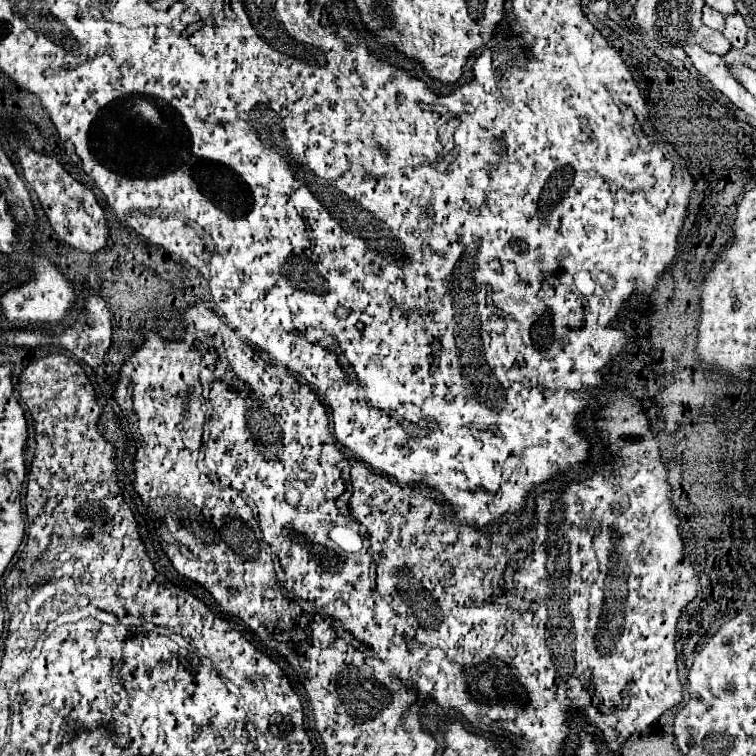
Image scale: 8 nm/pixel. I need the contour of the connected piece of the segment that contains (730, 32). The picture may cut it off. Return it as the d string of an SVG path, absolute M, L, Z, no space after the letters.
M729 15L723 35L729 39L729 43L735 49L745 47L745 43L747 43L747 25L745 25L743 17L741 15Z

